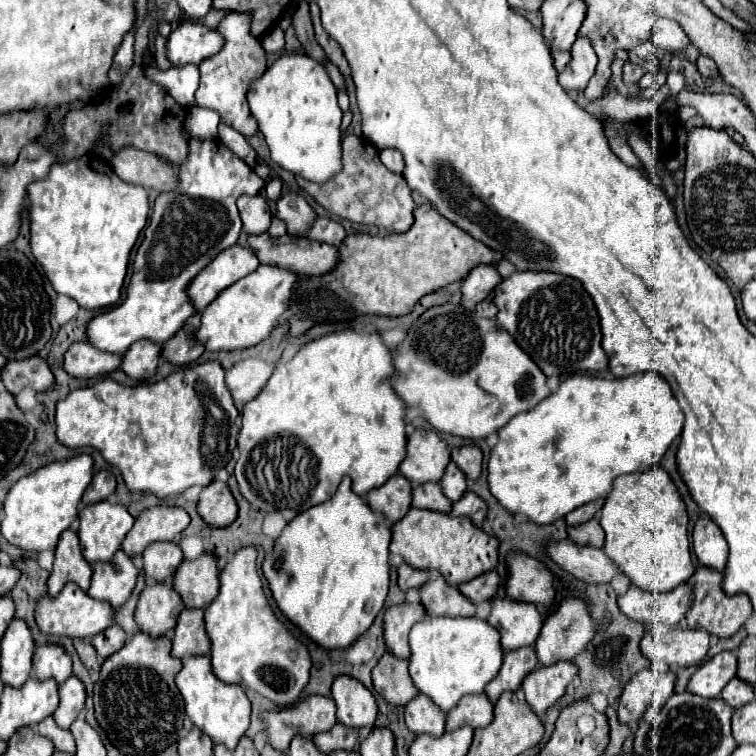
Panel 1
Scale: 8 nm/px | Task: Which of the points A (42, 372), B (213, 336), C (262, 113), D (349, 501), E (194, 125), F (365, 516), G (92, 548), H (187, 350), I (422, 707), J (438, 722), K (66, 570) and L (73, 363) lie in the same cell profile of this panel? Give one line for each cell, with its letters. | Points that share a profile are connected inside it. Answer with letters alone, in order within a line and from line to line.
A
B
C
D F
E
G
H
I J
K
L

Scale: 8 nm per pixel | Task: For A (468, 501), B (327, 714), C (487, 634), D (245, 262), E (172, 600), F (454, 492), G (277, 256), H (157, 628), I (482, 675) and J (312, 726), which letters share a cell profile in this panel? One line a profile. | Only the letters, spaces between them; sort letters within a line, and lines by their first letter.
A
B J
C I
D
E H
F
G

